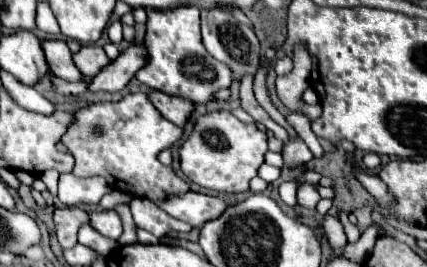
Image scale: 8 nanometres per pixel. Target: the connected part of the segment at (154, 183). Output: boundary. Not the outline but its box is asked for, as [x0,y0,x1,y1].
[61,93,189,201]

